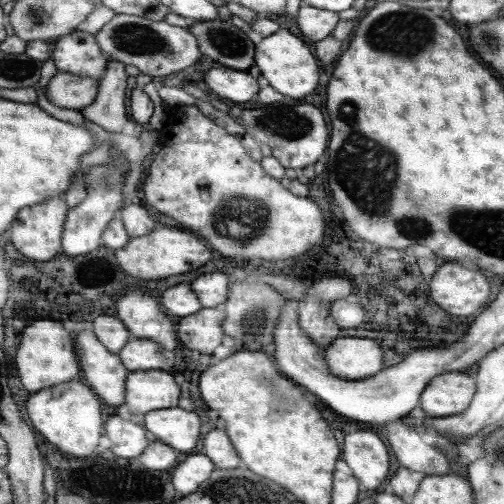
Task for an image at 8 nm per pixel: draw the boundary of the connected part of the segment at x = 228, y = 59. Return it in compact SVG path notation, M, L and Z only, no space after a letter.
M196 20L186 29L196 36L202 54L222 66L254 72L256 37L247 35L230 20Z

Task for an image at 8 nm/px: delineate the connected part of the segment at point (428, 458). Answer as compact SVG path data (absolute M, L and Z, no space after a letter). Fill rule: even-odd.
M388 422L380 426L378 432L390 442L392 452L402 466L424 472L425 476L450 472L448 458L440 450L436 450L436 446L428 445L426 436L414 432L410 426L402 422Z

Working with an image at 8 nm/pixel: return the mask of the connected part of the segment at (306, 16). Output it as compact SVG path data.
M302 4L296 14L300 34L314 44L331 36L338 26L338 14L329 10Z

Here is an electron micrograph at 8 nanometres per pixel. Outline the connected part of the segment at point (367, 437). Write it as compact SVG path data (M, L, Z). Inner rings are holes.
M354 432L346 436L344 460L367 490L376 490L390 472L390 452L374 432Z

